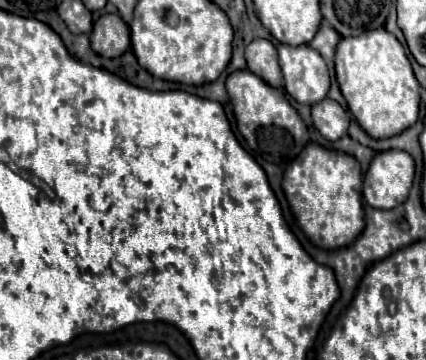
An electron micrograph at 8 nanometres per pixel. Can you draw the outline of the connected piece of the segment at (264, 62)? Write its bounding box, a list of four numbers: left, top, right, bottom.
[246,38,282,88]

